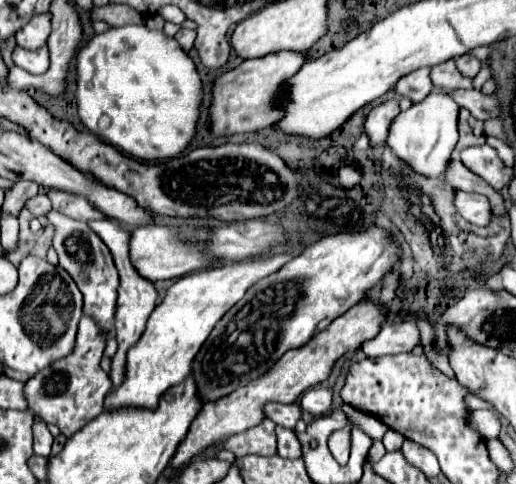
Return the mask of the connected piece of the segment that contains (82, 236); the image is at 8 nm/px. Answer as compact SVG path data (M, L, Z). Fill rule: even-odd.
M52 210L46 218L54 226L52 246L60 258L60 266L72 276L72 280L76 282L76 286L84 294L84 314L92 316L102 330L106 330L106 332L112 330L116 298L118 298L118 292L116 292L118 272L116 272L116 266L114 266L114 260L112 260L108 246L84 222L72 220L72 218L56 212L56 210Z

